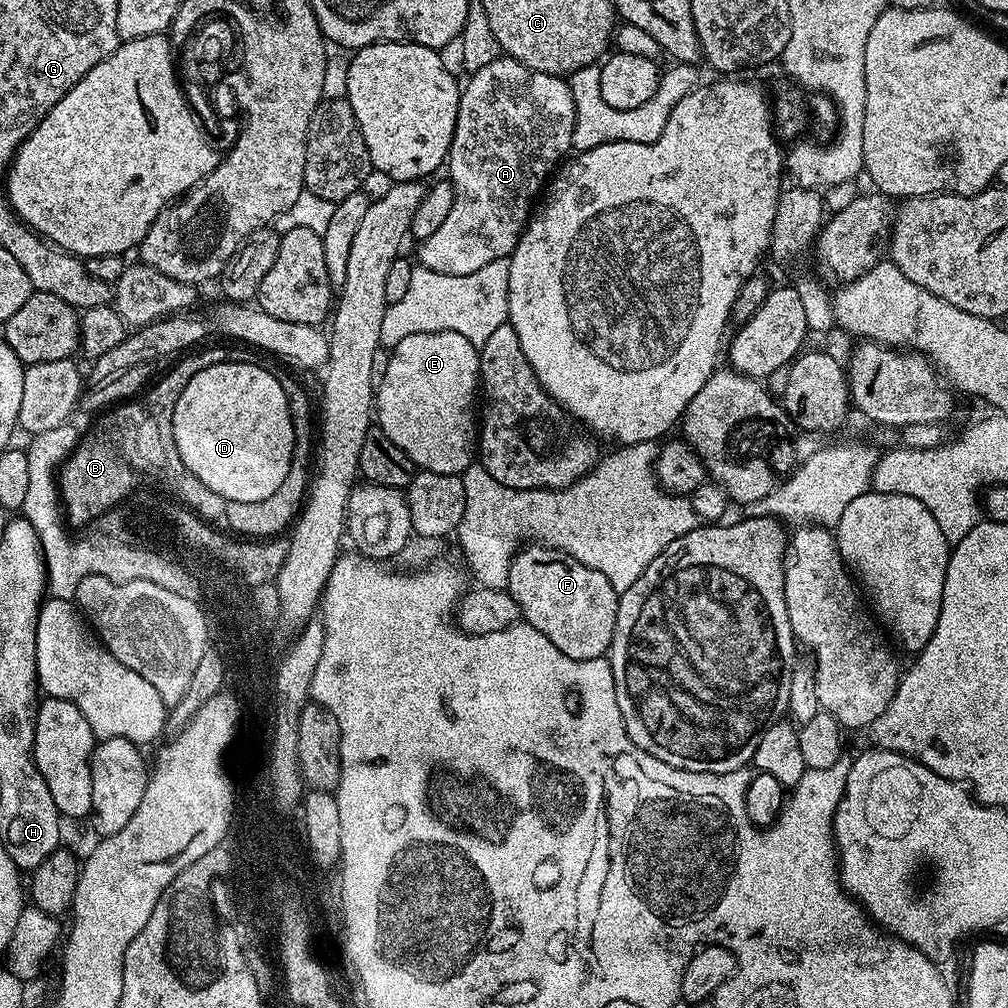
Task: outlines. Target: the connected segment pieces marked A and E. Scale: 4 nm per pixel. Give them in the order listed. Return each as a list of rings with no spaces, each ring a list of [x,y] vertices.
[[[501,58],[482,66],[482,70],[471,73],[467,79],[468,85],[465,83],[460,93],[450,153],[454,206],[450,206],[446,230],[419,241],[420,249],[415,256],[419,267],[455,276],[474,274],[474,270],[482,270],[482,266],[487,266],[489,262],[507,260],[511,256],[533,211],[532,199],[539,194],[543,184],[545,187],[561,161],[573,151],[576,117],[572,85],[565,77],[542,74],[522,66],[516,60]]]
[[[427,332],[426,334],[410,334],[410,338],[402,338],[395,348],[391,349],[388,365],[384,368],[384,377],[379,377],[378,387],[374,392],[374,420],[394,442],[394,446],[402,446],[406,454],[412,460],[417,469],[434,474],[450,474],[451,476],[461,475],[474,462],[474,457],[478,452],[478,385],[480,382],[480,353],[477,345],[470,343],[462,334],[453,332]]]

